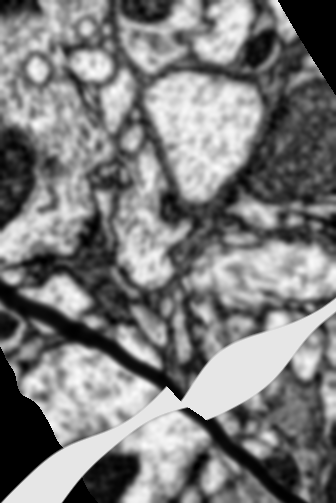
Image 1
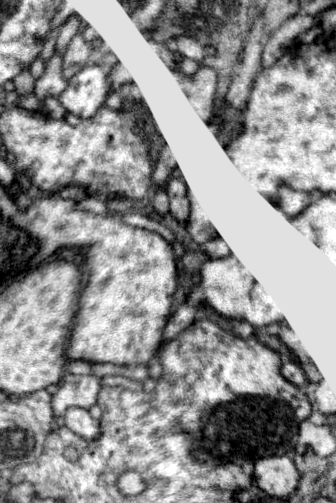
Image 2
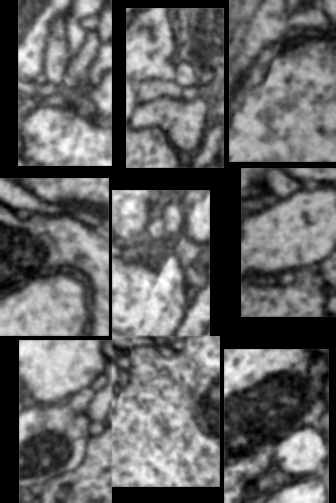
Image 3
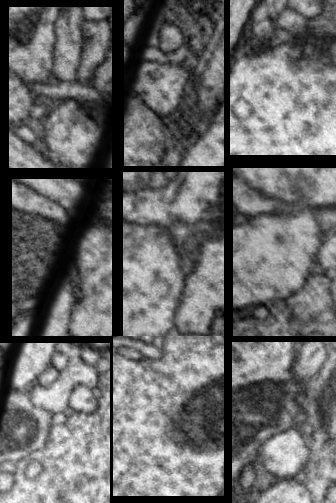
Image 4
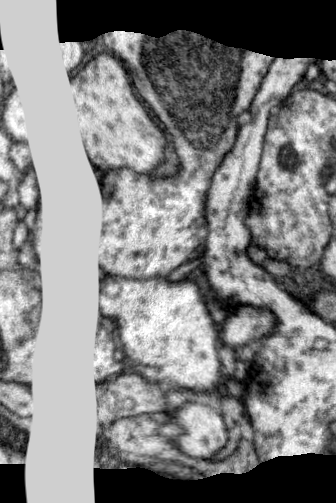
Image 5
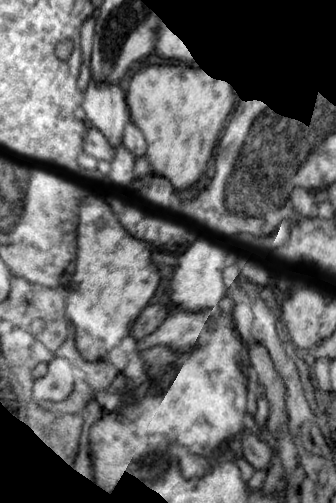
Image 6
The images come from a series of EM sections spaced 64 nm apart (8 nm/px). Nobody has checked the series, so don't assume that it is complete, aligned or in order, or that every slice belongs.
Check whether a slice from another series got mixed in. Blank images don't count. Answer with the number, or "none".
none

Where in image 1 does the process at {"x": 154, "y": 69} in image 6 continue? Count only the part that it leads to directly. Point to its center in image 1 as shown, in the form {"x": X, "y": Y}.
{"x": 208, "y": 121}

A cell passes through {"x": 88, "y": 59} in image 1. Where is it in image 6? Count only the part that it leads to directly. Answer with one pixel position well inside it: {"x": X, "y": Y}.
{"x": 95, "y": 144}

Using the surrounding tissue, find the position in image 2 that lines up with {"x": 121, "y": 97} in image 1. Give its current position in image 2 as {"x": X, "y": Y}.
{"x": 77, "y": 390}

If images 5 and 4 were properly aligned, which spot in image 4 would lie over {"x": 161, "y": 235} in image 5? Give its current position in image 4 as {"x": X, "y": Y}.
{"x": 136, "y": 277}

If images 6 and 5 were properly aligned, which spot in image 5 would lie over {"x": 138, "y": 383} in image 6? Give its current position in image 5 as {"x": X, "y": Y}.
{"x": 258, "y": 368}

